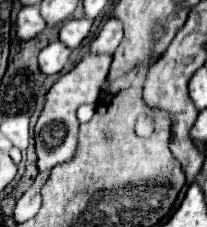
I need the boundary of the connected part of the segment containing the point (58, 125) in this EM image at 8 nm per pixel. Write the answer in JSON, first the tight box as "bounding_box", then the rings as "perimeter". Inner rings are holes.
{"bounding_box":[36,54,110,170],"perimeter":[[[84,54],[84,58],[74,66],[74,70],[62,74],[58,82],[46,94],[44,110],[36,122],[36,154],[38,154],[38,168],[48,170],[60,162],[66,162],[74,156],[78,146],[78,120],[76,108],[80,104],[92,104],[100,96],[100,86],[104,76],[108,74],[110,62],[104,54]]]}

